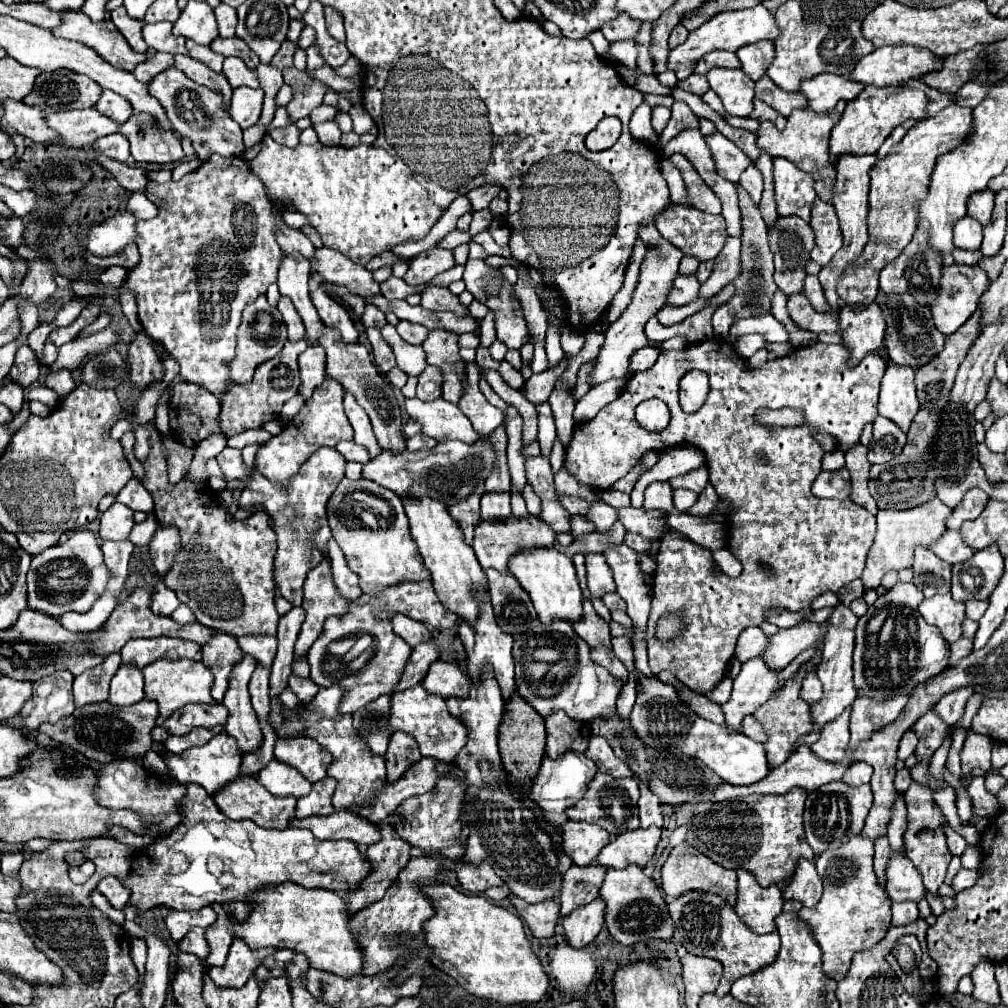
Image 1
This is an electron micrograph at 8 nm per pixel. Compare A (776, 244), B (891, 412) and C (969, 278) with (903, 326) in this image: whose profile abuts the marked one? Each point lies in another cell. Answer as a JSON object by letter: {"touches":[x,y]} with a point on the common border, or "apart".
{"A":"apart","B":{"touches":[900,364]},"C":{"touches":[934,322]}}

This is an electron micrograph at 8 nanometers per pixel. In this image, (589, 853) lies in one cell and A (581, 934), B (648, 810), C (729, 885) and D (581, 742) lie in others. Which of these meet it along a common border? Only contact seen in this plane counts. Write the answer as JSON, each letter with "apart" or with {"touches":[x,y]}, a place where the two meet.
{"A":"apart","B":"apart","C":"apart","D":"apart"}

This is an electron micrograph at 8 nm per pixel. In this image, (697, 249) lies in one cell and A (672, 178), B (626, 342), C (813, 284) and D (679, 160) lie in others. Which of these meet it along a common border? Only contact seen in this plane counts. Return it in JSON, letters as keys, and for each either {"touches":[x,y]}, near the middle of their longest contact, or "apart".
{"A":{"touches":[679,203]},"B":{"touches":[673,245]},"C":"apart","D":{"touches":[704,211]}}

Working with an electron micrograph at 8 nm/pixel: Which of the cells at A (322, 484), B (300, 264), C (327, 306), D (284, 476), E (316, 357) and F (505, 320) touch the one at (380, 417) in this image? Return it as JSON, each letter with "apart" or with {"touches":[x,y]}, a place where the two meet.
{"A":"apart","B":{"touches":[320,334]},"C":{"touches":[340,334]},"D":{"touches":[337,382]},"E":{"touches":[324,359]},"F":"apart"}

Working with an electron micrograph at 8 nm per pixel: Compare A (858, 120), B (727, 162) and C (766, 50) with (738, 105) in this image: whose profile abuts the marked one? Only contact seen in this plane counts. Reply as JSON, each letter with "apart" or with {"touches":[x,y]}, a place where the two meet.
{"A":"apart","B":"apart","C":{"touches":[747,74]}}

